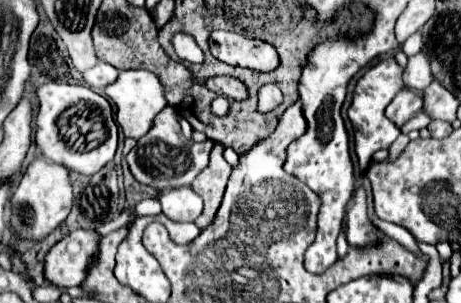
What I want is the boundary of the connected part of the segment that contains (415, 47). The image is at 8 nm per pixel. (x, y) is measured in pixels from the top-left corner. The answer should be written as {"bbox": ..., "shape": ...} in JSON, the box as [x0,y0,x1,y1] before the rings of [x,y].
{"bbox":[401,31,423,57],"shape":[[[421,31],[413,33],[413,35],[401,45],[401,49],[407,53],[407,57],[411,57],[411,53],[421,51],[421,47],[423,47],[423,33],[421,33]]]}

